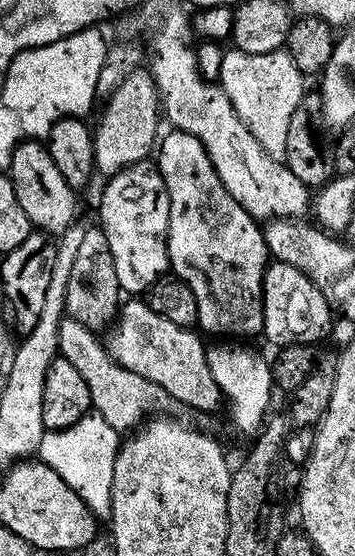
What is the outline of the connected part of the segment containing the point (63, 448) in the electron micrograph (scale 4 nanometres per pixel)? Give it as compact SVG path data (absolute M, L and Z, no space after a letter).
M96 413L84 415L75 425L62 431L46 431L36 454L42 463L51 465L71 489L83 497L83 501L98 517L108 516L113 510L111 505L111 481L115 469L115 457L119 446L119 433L103 417Z

